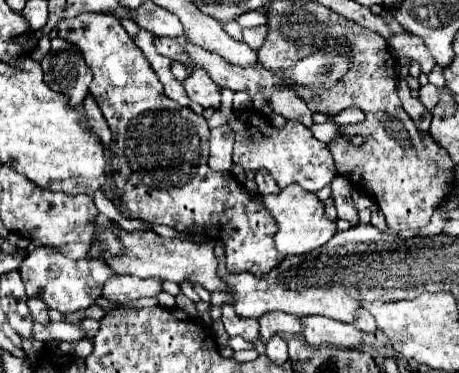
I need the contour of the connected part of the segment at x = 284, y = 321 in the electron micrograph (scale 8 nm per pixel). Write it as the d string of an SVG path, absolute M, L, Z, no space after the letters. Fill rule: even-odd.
M272 312L272 314L264 314L258 318L260 322L260 336L263 343L274 334L300 334L300 318L292 316L292 314L280 314L280 312Z

